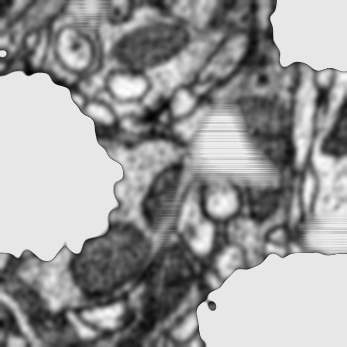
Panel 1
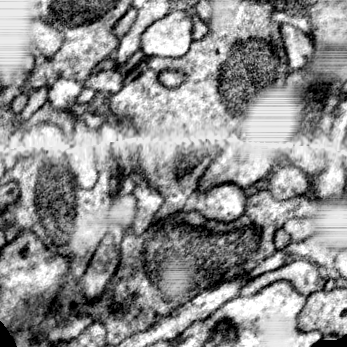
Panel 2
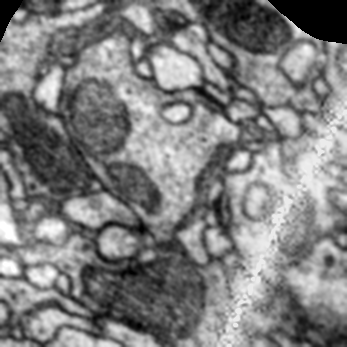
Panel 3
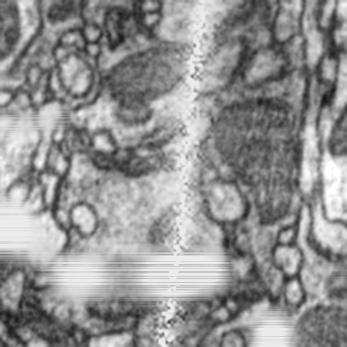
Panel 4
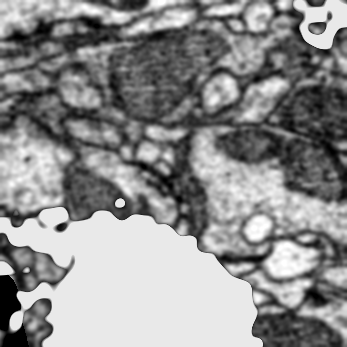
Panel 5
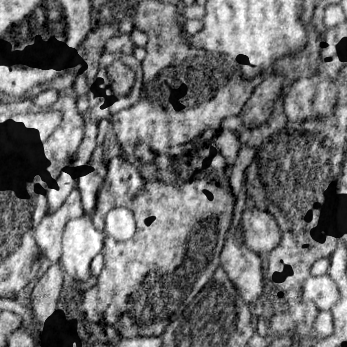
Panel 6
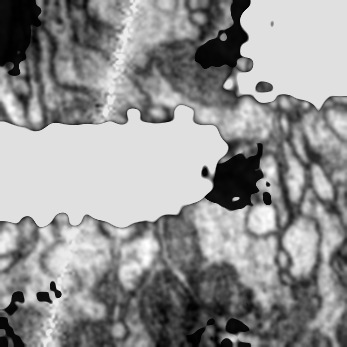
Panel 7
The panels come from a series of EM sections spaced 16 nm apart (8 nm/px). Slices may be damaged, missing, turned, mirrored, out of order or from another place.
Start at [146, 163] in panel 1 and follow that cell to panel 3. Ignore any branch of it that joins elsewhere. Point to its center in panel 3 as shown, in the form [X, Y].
[152, 165]

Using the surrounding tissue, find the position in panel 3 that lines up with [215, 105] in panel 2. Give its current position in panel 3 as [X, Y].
[135, 142]

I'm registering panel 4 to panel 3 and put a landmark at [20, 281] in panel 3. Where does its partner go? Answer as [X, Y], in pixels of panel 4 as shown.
[302, 277]

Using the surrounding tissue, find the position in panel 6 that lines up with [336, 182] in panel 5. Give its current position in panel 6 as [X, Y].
[139, 313]

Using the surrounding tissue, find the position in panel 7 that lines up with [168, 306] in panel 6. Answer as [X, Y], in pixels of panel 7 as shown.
[210, 299]

